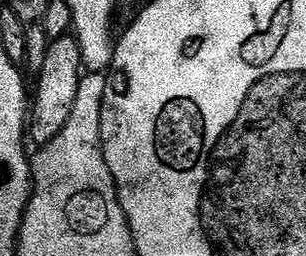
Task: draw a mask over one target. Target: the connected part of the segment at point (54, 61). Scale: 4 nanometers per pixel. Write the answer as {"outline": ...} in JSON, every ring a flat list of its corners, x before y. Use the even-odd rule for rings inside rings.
{"outline":[[68,34,50,41,47,45,45,62,37,70,39,85,33,88,33,111,29,116,29,140,35,146,53,142,61,130,65,130,65,122,69,122,69,113,73,111,73,101,77,98,77,86,85,75,81,46,74,35]]}

